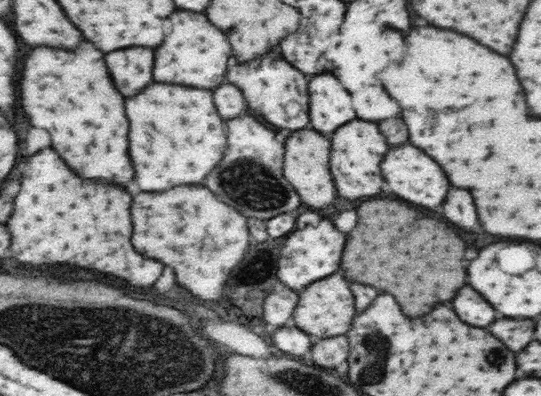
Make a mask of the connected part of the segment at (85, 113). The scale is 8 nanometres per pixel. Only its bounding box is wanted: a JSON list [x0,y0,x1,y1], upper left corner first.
[22,41,136,187]

